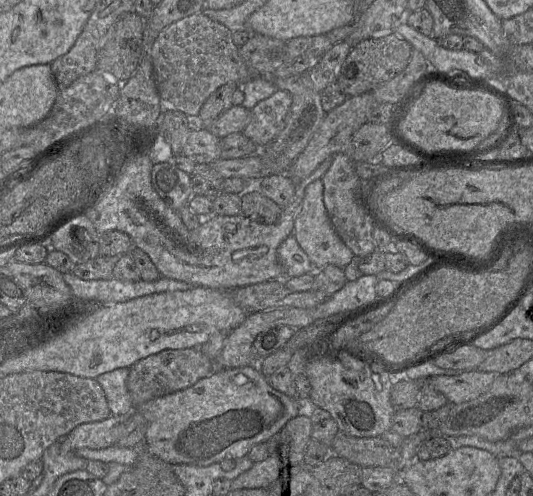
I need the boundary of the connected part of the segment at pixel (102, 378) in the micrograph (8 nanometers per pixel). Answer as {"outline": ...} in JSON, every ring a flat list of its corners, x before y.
{"outline":[[123,367,96,377,113,415,128,415,134,410,134,404,127,389,128,374,129,368]]}

